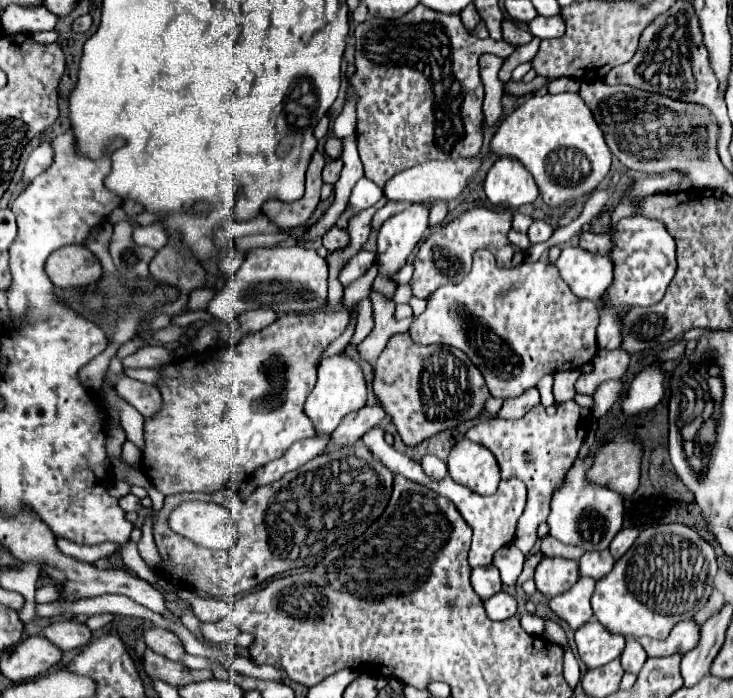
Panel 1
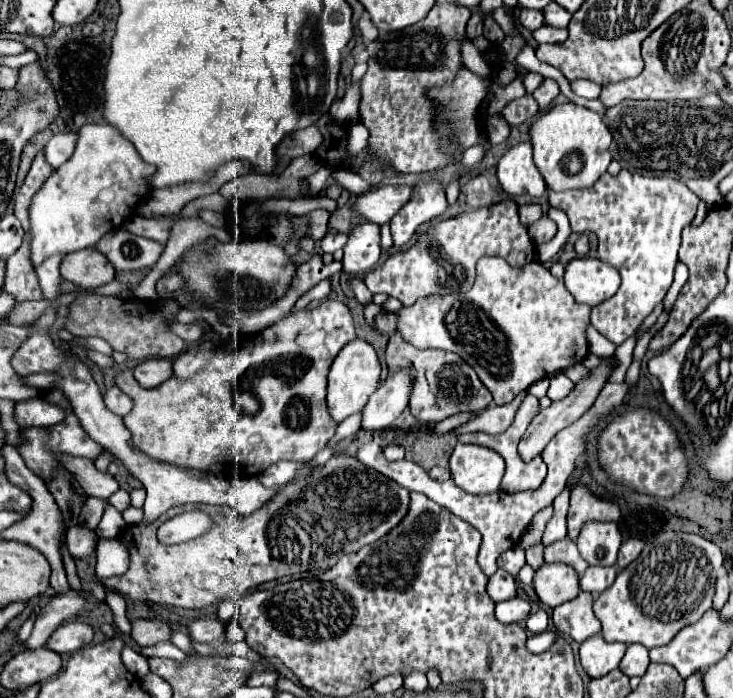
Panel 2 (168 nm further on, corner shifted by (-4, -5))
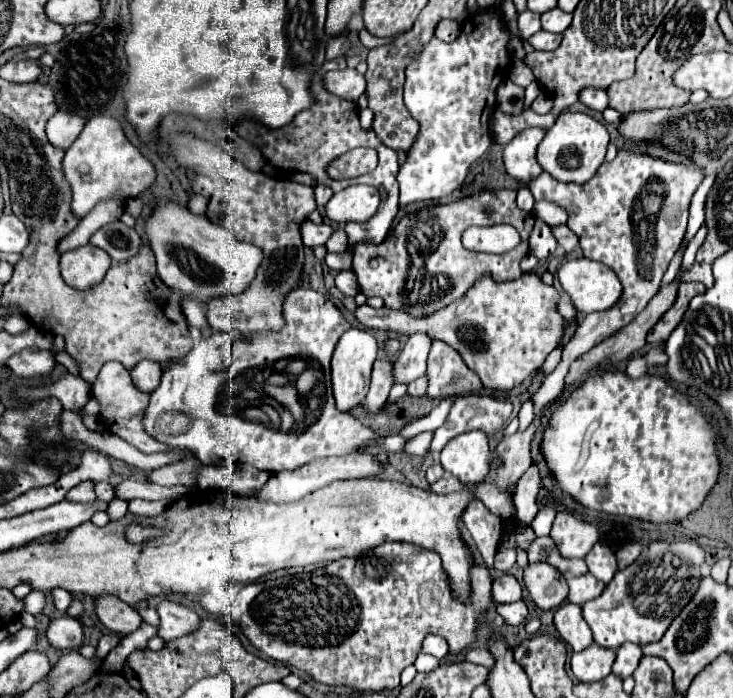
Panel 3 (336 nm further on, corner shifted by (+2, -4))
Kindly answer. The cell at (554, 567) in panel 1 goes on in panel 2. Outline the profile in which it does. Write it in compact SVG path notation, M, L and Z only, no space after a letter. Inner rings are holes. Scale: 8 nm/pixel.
M544 563L536 571L532 587L548 607L558 607L580 593L576 571L564 563Z

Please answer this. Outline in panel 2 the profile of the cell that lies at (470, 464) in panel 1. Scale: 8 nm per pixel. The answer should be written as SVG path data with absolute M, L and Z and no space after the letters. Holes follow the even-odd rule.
M458 443L450 455L450 473L466 493L494 493L504 475L504 459L488 447Z

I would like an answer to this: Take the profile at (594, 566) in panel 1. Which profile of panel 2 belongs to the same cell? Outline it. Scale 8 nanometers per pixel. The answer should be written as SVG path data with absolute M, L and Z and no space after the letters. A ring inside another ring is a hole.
M588 567L586 573L580 577L580 589L588 591L592 595L598 595L604 589L608 589L614 583L614 579L616 579L616 569L614 567L608 567L608 569Z

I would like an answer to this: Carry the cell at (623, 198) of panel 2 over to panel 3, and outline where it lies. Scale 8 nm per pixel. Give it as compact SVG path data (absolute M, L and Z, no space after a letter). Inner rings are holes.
M618 152L618 156L612 162L604 162L586 184L562 184L552 180L548 172L542 172L528 184L536 200L554 202L568 212L568 228L580 238L584 256L612 268L624 288L614 308L582 316L576 334L562 350L560 364L532 396L536 414L562 390L564 376L576 358L614 336L646 308L652 296L656 296L662 274L686 234L690 200L702 180L704 174L694 164L670 164L642 154Z

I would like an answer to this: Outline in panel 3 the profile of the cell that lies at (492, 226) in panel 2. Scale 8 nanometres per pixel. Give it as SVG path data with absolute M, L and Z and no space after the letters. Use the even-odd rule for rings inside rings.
M514 190L482 192L450 204L424 208L416 214L406 214L382 244L358 244L354 248L352 270L358 278L362 294L382 296L386 308L406 310L414 316L422 316L436 312L464 296L464 292L482 274L490 274L494 280L520 278L520 260L528 254L528 234L532 226L534 216L516 208ZM492 224L512 224L522 236L522 242L504 254L472 252L462 246L460 238L466 228Z

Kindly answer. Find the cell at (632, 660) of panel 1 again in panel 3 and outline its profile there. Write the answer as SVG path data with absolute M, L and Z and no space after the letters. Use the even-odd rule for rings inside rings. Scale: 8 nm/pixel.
M622 644L616 650L616 662L612 666L612 674L620 678L632 676L632 672L638 668L642 660L642 648L638 644Z

